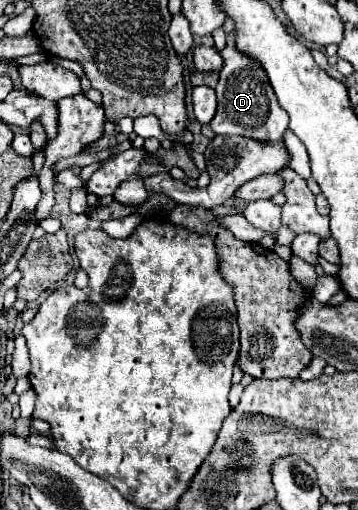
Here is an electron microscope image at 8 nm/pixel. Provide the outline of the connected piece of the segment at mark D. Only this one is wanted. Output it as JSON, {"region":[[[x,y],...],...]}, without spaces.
{"region":[[[227,33],[227,47],[221,51],[223,57],[223,69],[219,85],[215,87],[217,93],[217,113],[211,119],[211,129],[215,135],[241,135],[255,141],[273,141],[281,143],[283,133],[289,125],[289,115],[279,107],[273,87],[269,87],[269,79],[265,79],[265,71],[261,67],[253,65],[253,61],[245,59],[235,47],[233,47],[233,35]]]}

